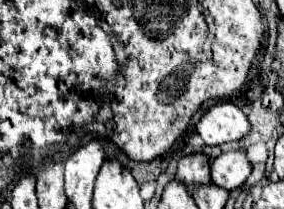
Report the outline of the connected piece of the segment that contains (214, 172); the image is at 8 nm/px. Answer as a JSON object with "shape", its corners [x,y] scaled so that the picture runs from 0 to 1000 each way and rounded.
{"shape":[[[806,722],[778,732],[750,780],[743,780],[743,866],[792,904],[792,914],[827,914],[849,895],[884,828],[884,780],[863,751],[863,722]]]}

